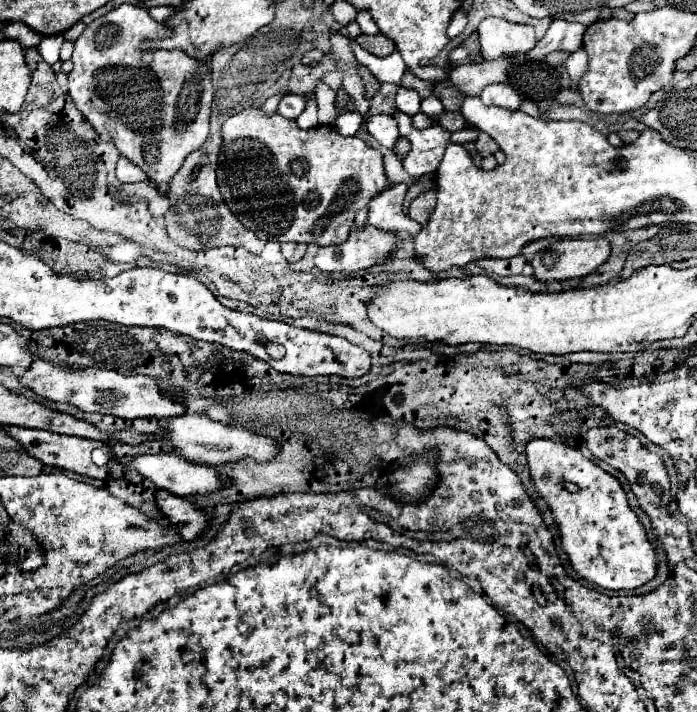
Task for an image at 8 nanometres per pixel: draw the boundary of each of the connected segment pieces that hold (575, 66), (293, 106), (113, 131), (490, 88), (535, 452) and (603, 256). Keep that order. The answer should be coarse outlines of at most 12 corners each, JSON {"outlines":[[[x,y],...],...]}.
{"outlines":[[[584,47],[570,53],[566,69],[570,73],[572,89],[578,89],[580,75],[586,71]],[[288,93],[280,99],[278,113],[298,119],[306,107],[304,97]],[[120,5],[76,39],[70,97],[164,189],[206,141],[208,63]],[[506,83],[486,85],[480,93],[484,105],[516,111],[520,95]],[[534,437],[536,489],[582,579],[638,589],[658,555],[626,491]],[[606,237],[562,239],[536,253],[538,281],[590,275],[606,263]]]}

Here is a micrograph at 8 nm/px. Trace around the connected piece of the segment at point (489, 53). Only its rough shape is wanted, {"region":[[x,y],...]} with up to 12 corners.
{"region":[[506,19],[478,27],[484,59],[524,55],[534,27]]}

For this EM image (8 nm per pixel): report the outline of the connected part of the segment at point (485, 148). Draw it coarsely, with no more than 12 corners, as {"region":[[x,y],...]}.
{"region":[[480,133],[474,141],[482,157],[494,155],[498,149],[490,135]]}

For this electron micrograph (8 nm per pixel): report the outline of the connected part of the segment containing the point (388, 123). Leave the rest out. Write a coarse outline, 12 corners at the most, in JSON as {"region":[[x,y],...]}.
{"region":[[370,115],[366,127],[380,145],[396,145],[400,133],[392,115]]}

